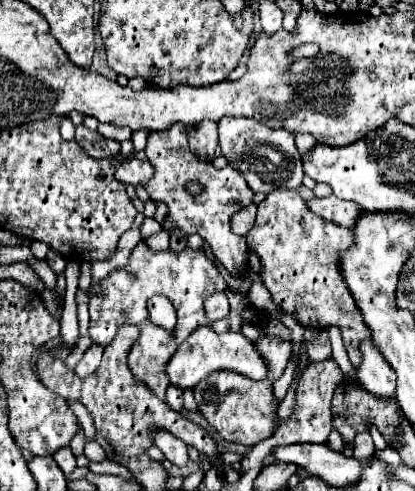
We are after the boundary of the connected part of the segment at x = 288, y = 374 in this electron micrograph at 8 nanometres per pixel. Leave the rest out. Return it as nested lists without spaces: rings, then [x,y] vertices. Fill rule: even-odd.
[[[291,351],[290,361],[282,374],[282,377],[279,377],[277,381],[273,383],[274,395],[276,397],[276,407],[280,407],[280,403],[284,399],[288,388],[291,384],[291,381],[294,376],[294,352]]]

